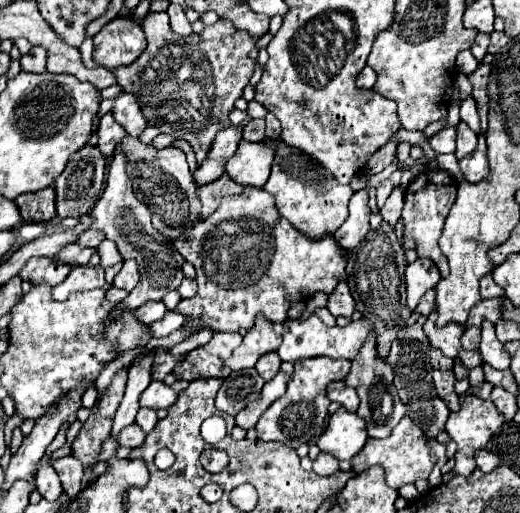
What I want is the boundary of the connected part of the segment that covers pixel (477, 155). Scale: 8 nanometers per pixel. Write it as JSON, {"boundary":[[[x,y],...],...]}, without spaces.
{"boundary":[[[479,136],[477,148],[465,158],[459,160],[459,168],[467,182],[481,182],[489,174],[489,162],[487,162],[487,148],[485,148],[485,136]]]}

